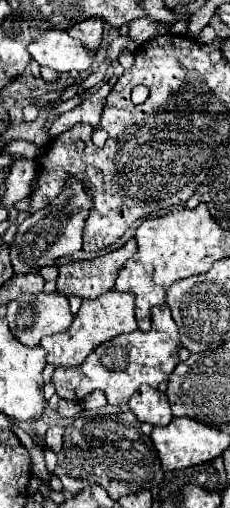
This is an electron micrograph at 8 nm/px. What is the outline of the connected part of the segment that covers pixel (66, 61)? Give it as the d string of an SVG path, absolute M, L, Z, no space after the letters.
M44 30L30 44L28 52L40 66L48 66L56 72L84 72L98 56L98 50L90 50L64 30Z

